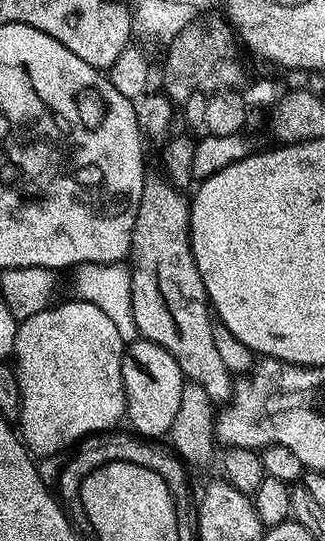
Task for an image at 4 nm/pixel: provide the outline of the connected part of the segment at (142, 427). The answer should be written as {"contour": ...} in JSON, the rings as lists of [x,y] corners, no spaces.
{"contour":[[[139,339],[131,342],[125,350],[122,359],[122,382],[126,392],[125,416],[130,417],[130,425],[135,429],[135,434],[146,439],[158,439],[158,436],[169,434],[172,423],[176,419],[176,410],[180,408],[180,391],[183,383],[182,369],[176,363],[176,359],[164,347],[156,343]]]}

